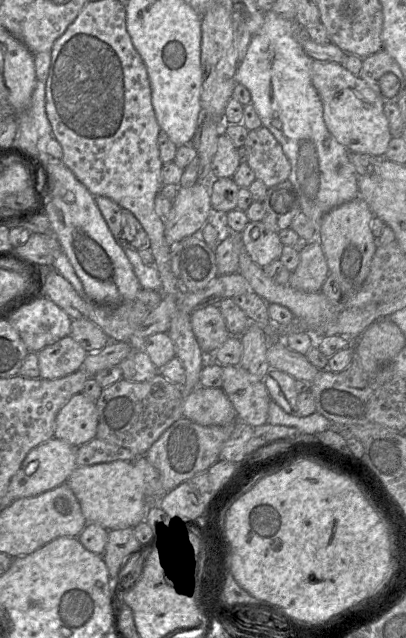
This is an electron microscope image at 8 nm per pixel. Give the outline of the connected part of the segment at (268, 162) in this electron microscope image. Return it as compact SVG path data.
M263 125L248 132L244 147L247 151L247 164L254 172L255 179L262 181L268 188L288 179L291 165L282 146L272 133Z

